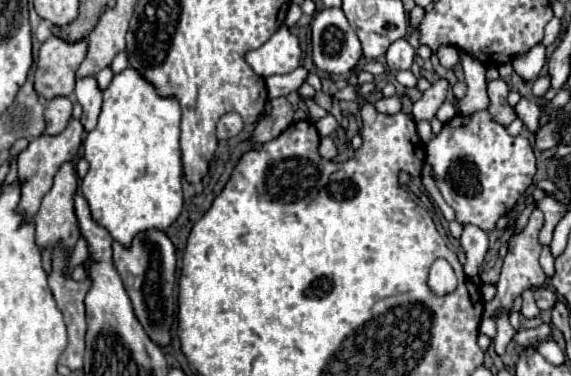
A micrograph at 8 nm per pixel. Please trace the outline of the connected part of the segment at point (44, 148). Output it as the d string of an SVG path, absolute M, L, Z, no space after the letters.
M74 101L72 121L60 135L56 135L56 137L40 135L18 155L16 163L18 163L18 183L20 183L20 195L22 197L20 197L20 203L16 207L16 213L20 213L24 217L24 221L34 219L34 215L42 203L42 197L50 191L52 179L54 179L56 171L60 169L60 165L66 161L72 161L74 155L78 153L82 137L84 137L84 127L80 125L80 113L82 113L82 107L80 107L80 103Z

